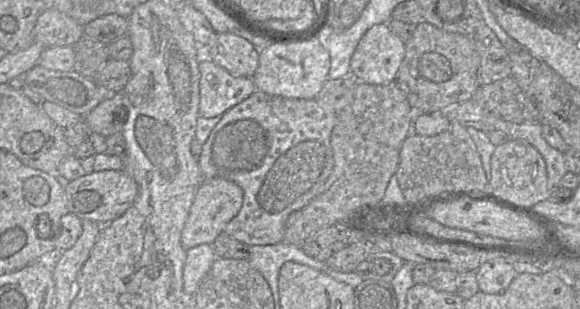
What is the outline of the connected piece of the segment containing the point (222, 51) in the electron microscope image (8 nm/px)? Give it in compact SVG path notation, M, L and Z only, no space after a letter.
M216 33L207 45L199 47L201 57L207 56L215 64L236 77L252 78L259 64L259 52L255 47L248 40L232 33Z

